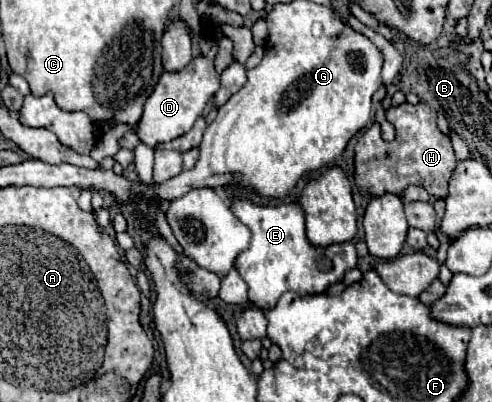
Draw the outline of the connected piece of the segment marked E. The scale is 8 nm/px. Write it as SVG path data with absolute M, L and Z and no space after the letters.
M234 198L232 212L252 232L252 244L238 254L234 268L248 282L250 302L262 310L276 306L278 298L288 290L320 294L330 284L340 282L344 274L356 266L356 248L352 242L342 242L342 246L310 244L300 204L254 204L248 198Z

